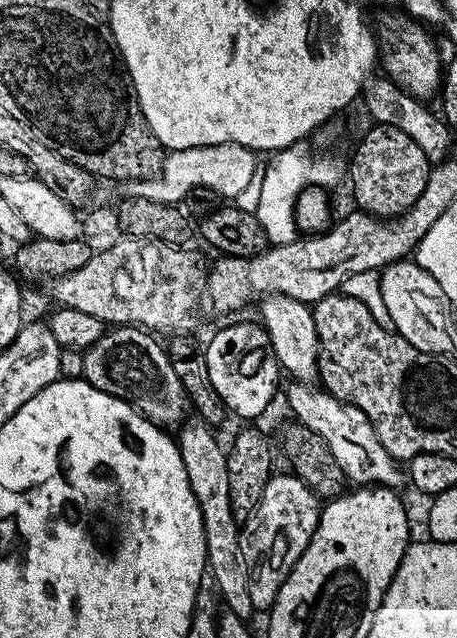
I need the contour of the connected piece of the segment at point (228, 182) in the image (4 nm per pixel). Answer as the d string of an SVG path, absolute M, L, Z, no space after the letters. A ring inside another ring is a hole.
M221 143L205 147L173 149L164 156L163 169L157 176L145 181L126 182L127 197L144 197L157 203L174 205L182 202L183 196L197 187L213 191L220 199L234 199L245 190L257 164L256 150L241 147L237 143Z

